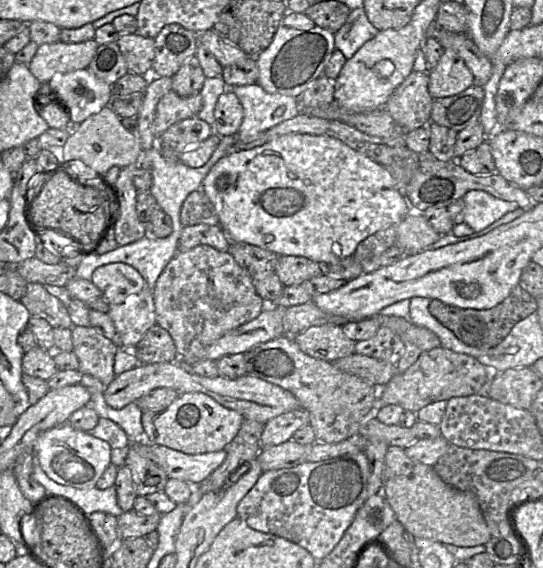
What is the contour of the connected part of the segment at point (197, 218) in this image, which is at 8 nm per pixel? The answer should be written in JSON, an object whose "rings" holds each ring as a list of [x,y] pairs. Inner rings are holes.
{"rings":[[[201,188],[190,193],[184,200],[180,222],[184,227],[196,224],[219,225],[214,205]]]}

